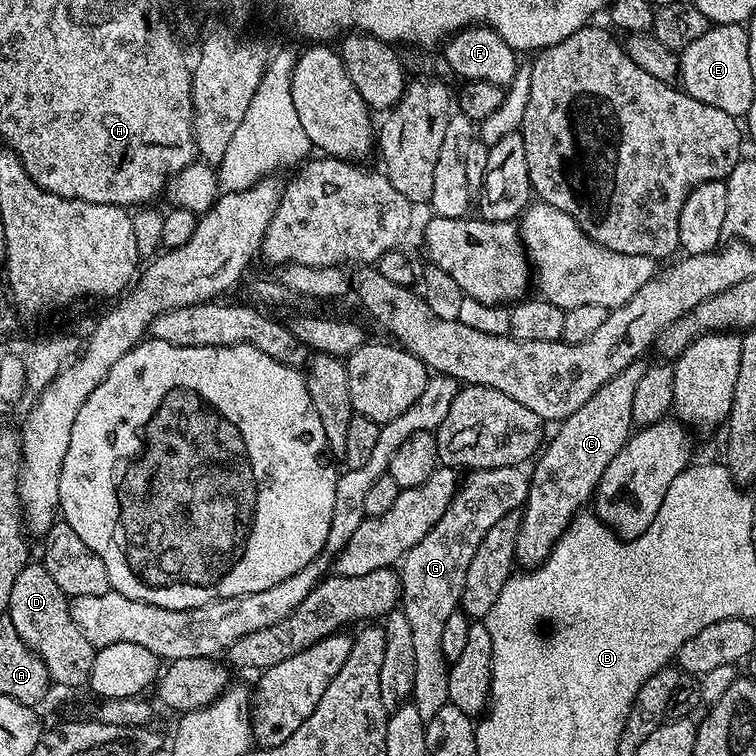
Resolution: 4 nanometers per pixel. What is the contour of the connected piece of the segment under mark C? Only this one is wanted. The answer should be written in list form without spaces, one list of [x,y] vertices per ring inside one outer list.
[[[637,362],[626,366],[626,370],[622,370],[614,378],[610,378],[610,382],[606,382],[598,390],[598,394],[594,394],[594,398],[590,398],[590,402],[586,402],[586,406],[578,406],[578,410],[574,410],[574,414],[570,414],[570,418],[559,421],[557,428],[560,429],[553,434],[552,441],[550,441],[550,436],[547,443],[543,445],[538,459],[530,468],[528,497],[524,499],[520,516],[520,529],[516,539],[516,560],[521,569],[537,568],[552,553],[564,531],[571,526],[573,518],[581,515],[583,508],[580,507],[587,500],[589,503],[595,497],[602,474],[606,474],[606,466],[610,466],[614,454],[618,454],[618,450],[622,450],[622,446],[626,446],[626,442],[633,434],[634,389],[638,386],[638,378],[642,378],[644,369],[645,365]]]

